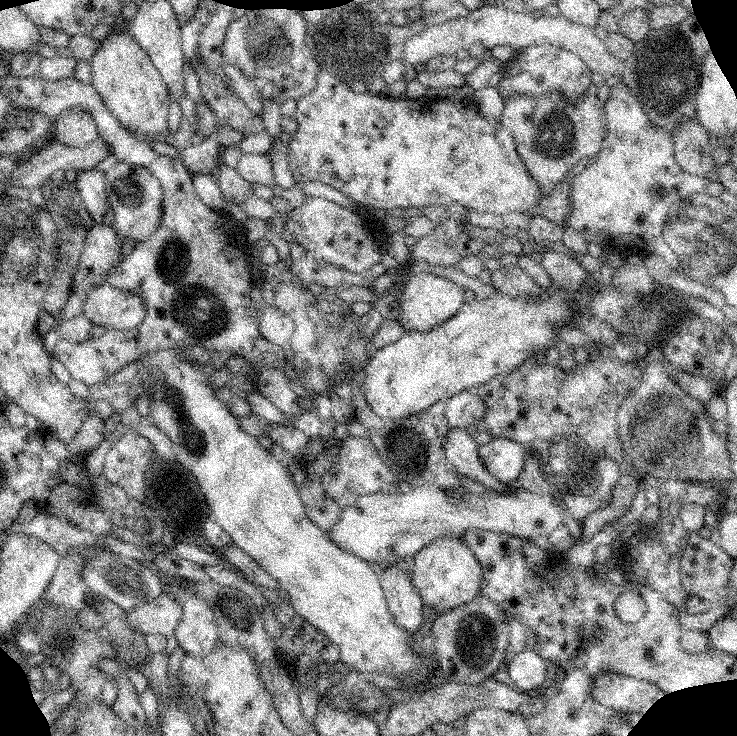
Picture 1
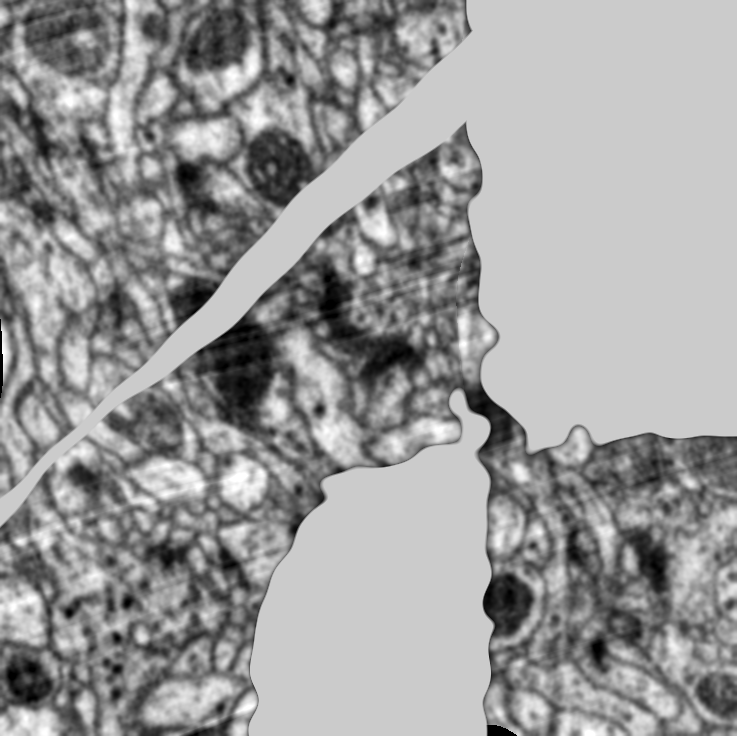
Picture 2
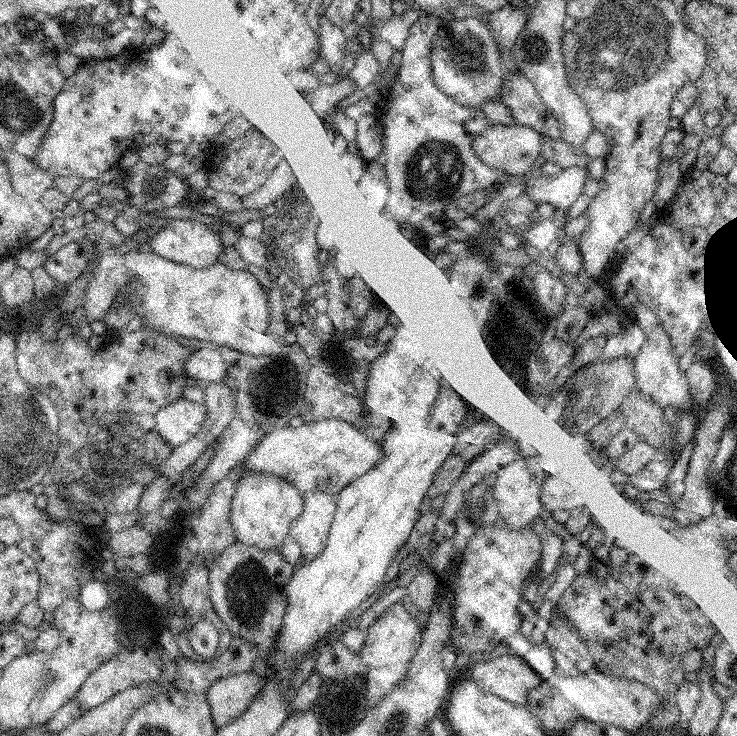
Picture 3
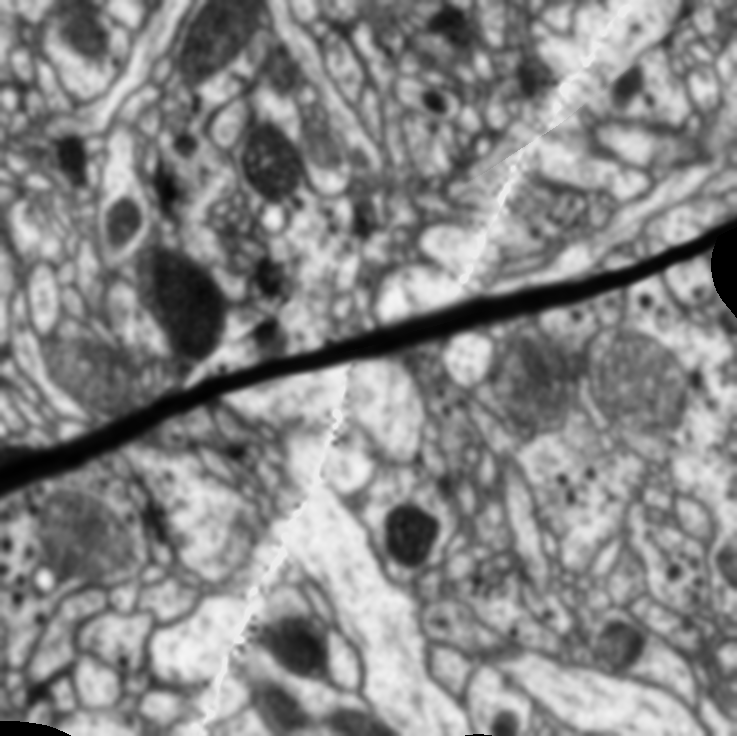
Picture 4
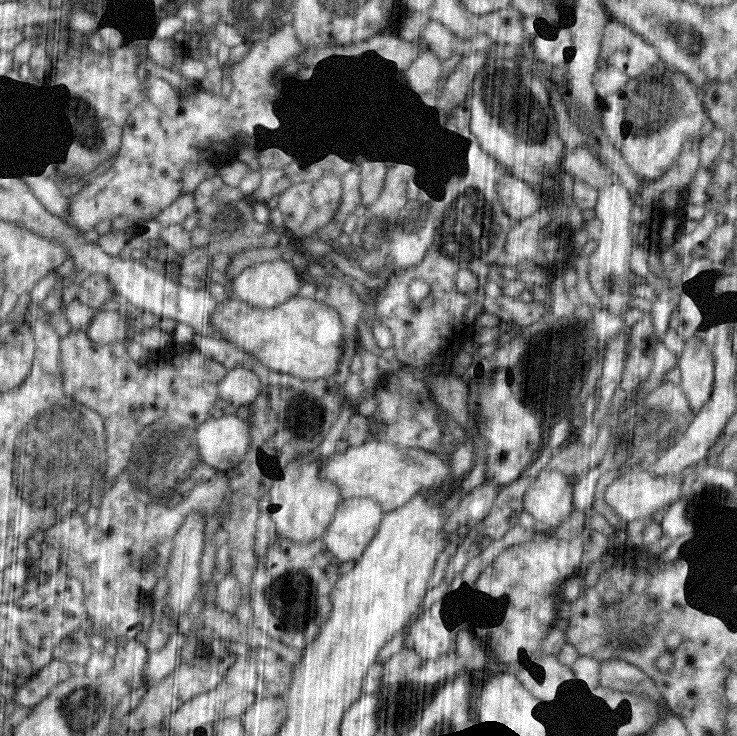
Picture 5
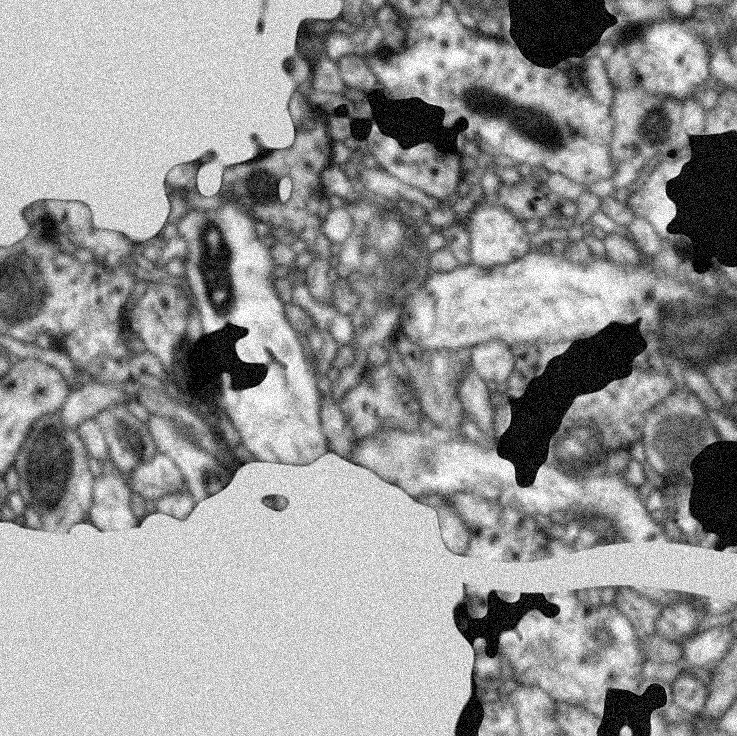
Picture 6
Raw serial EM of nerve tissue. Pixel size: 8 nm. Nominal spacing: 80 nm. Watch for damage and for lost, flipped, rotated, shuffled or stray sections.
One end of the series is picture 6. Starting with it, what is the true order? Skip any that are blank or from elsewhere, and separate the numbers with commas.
6, 1, 3, 2, 5, 4

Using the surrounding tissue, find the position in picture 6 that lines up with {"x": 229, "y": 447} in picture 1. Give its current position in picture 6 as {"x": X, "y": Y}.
{"x": 258, "y": 329}

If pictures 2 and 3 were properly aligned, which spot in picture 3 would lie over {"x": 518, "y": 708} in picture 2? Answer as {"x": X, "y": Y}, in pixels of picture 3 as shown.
{"x": 233, "y": 698}

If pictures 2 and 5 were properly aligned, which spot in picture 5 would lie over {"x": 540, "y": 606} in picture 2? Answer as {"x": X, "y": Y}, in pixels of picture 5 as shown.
{"x": 258, "y": 607}

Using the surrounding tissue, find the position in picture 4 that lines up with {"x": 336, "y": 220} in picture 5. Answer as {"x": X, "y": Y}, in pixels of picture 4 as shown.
{"x": 405, "y": 156}

